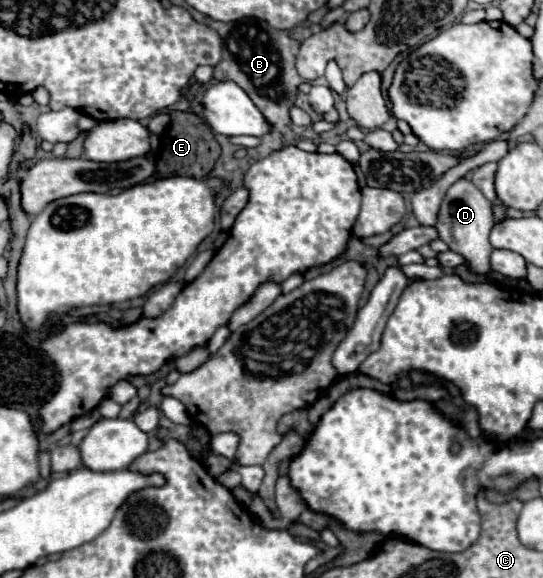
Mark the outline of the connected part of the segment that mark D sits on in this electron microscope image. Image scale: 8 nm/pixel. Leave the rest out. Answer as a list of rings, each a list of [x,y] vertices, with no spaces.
[[[460,179],[456,181],[448,191],[438,211],[436,231],[438,237],[448,245],[450,251],[460,253],[468,265],[468,269],[476,275],[488,275],[490,273],[490,253],[492,245],[488,241],[488,233],[494,225],[494,213],[492,213],[492,201],[488,201],[474,185],[472,181]]]

